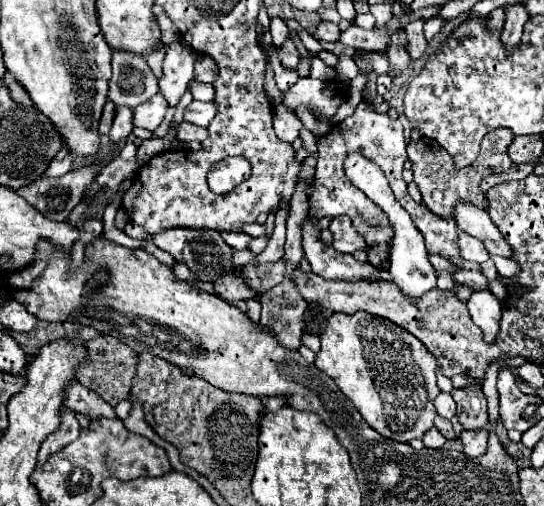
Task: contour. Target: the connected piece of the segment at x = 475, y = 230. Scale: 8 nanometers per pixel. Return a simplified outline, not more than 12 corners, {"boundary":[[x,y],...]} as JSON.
{"boundary":[[456,206],[460,230],[482,240],[490,254],[512,258],[486,210]]}

